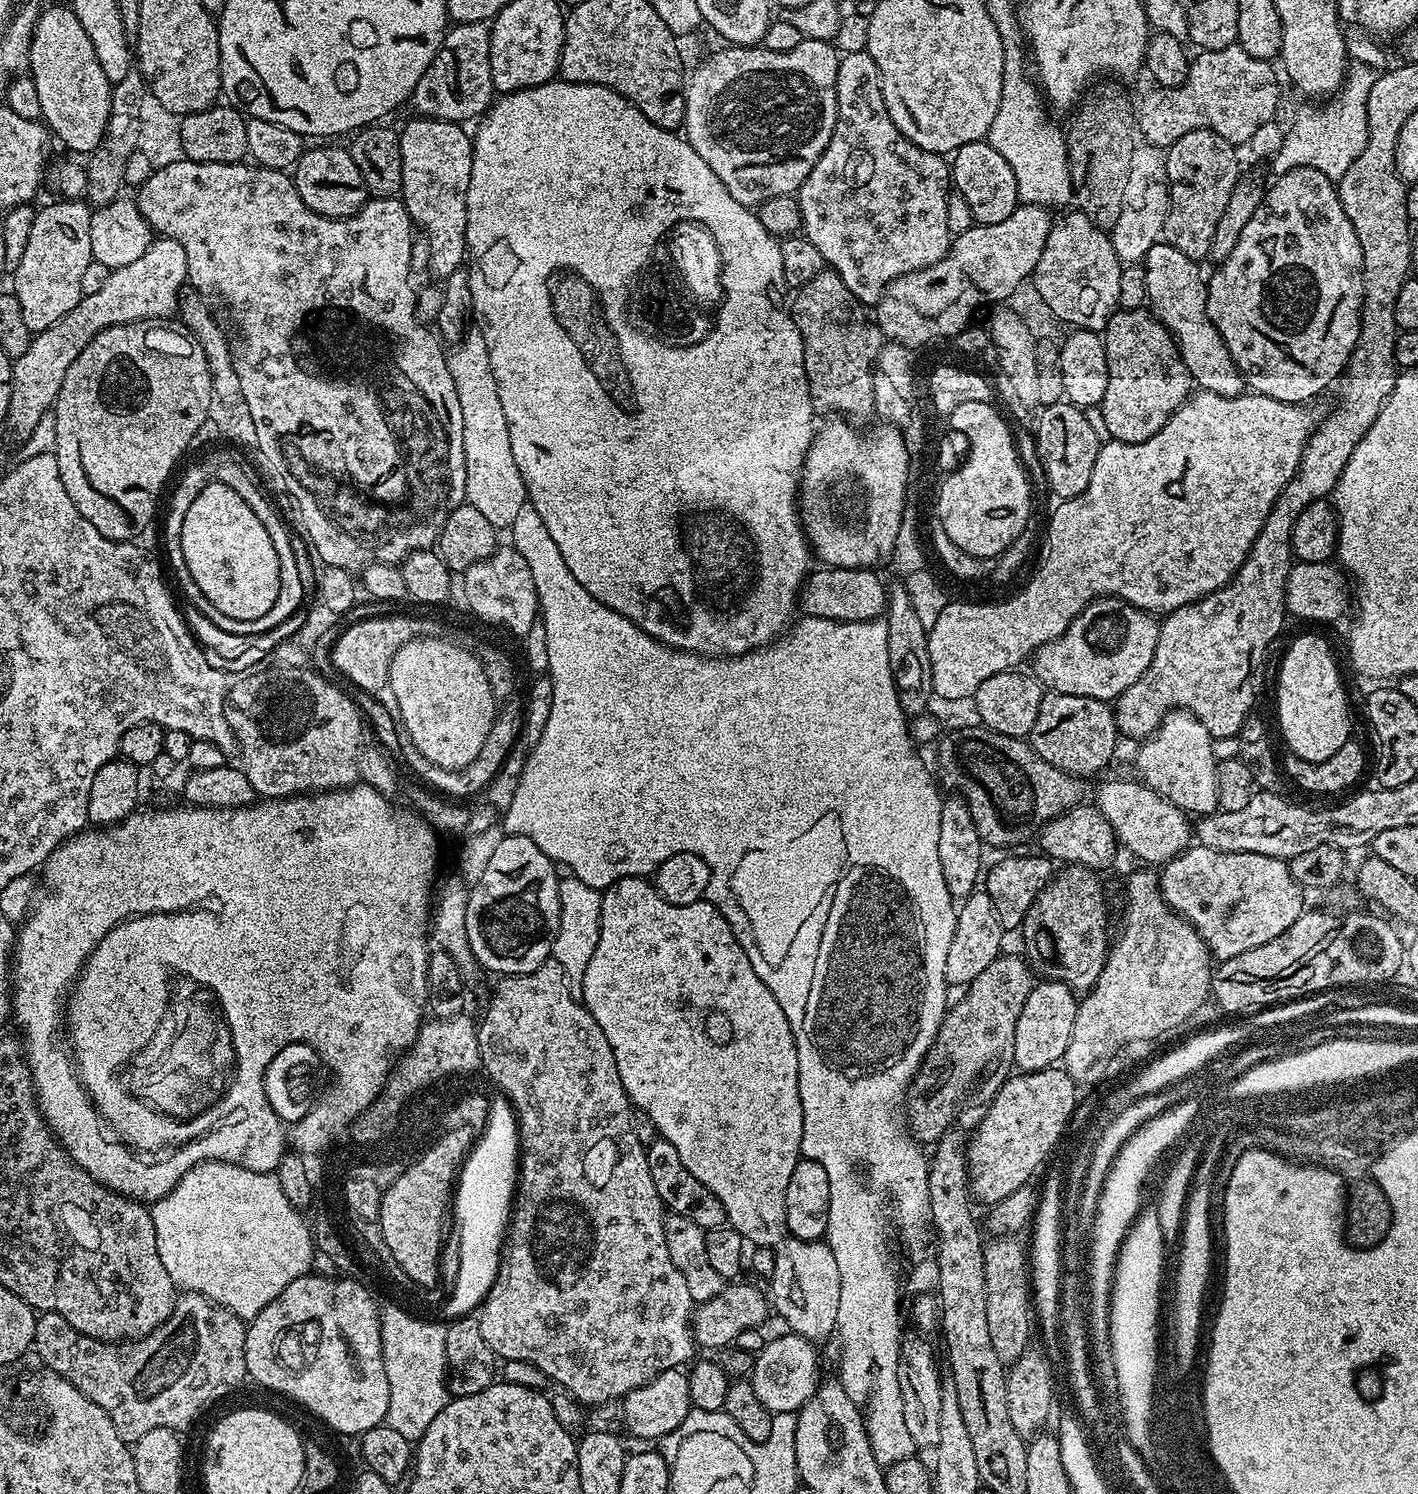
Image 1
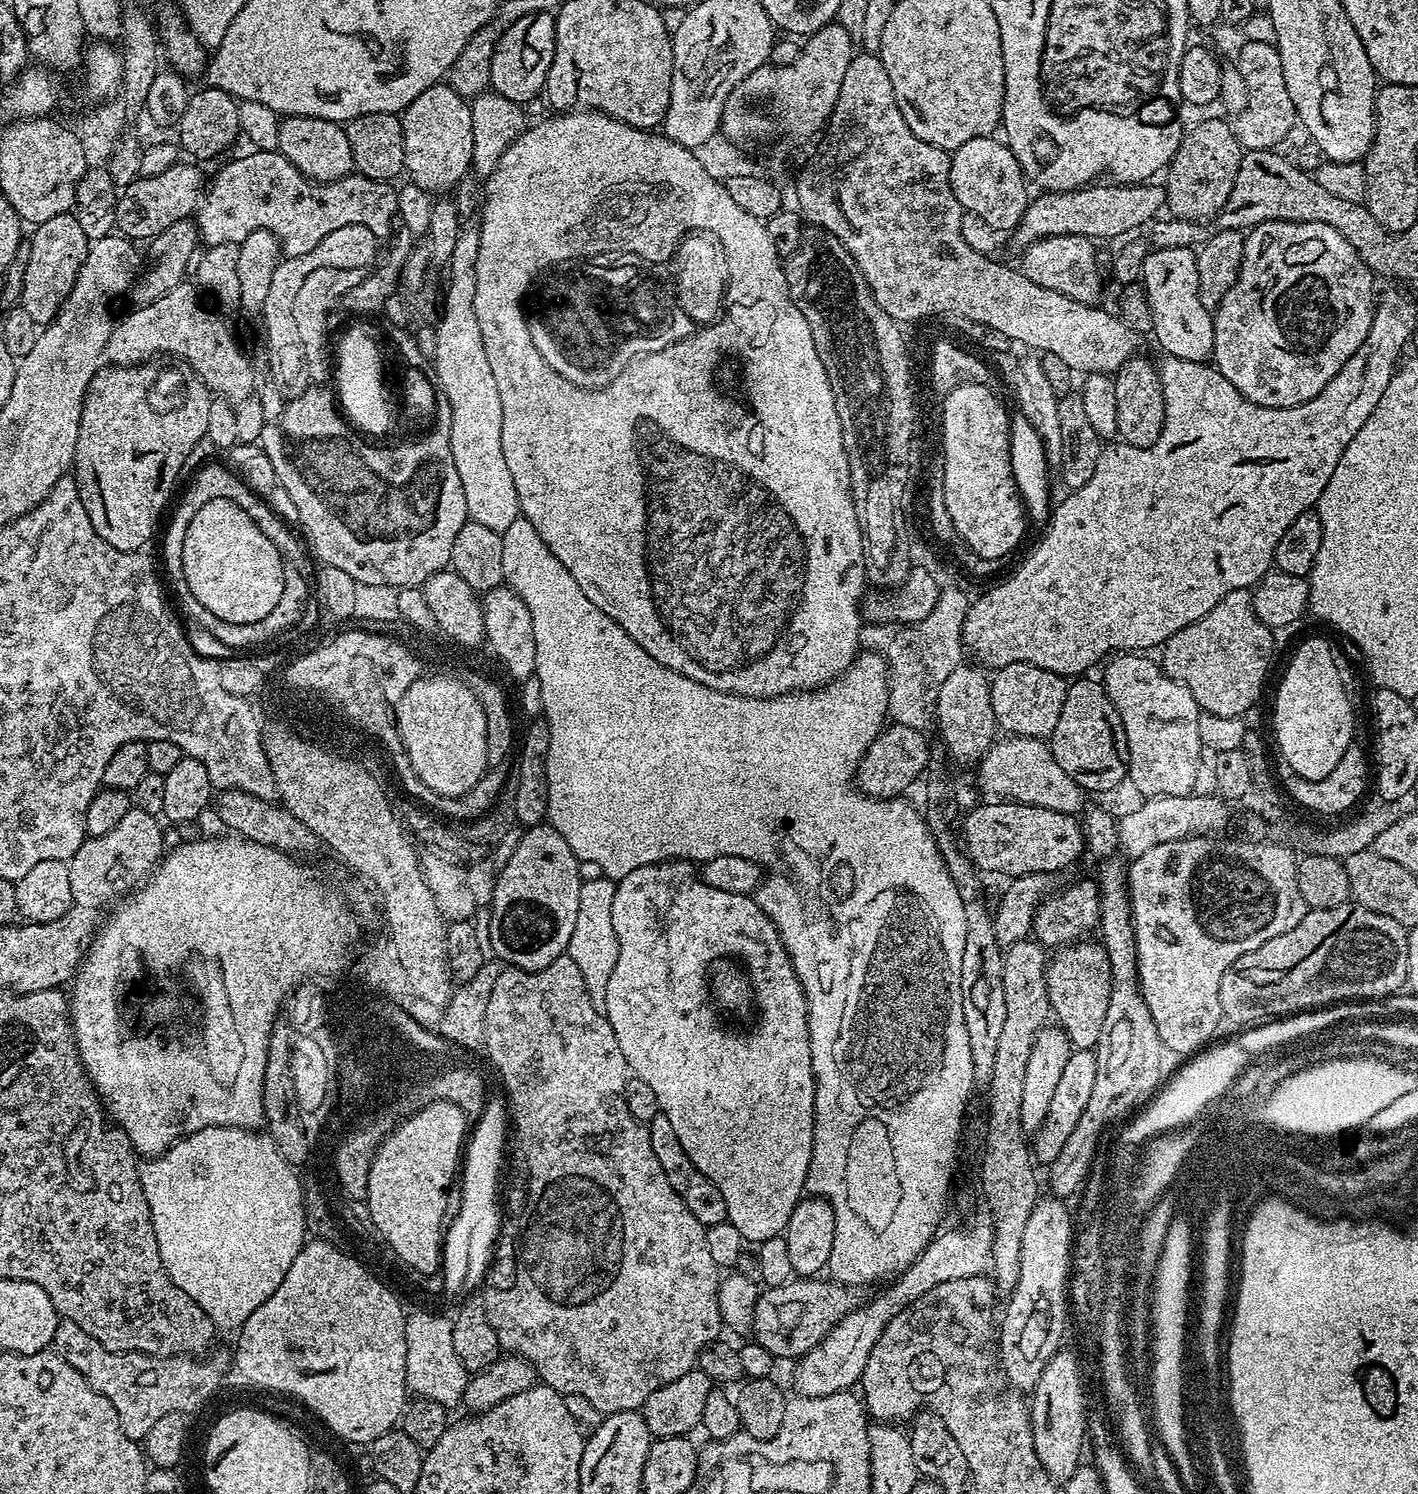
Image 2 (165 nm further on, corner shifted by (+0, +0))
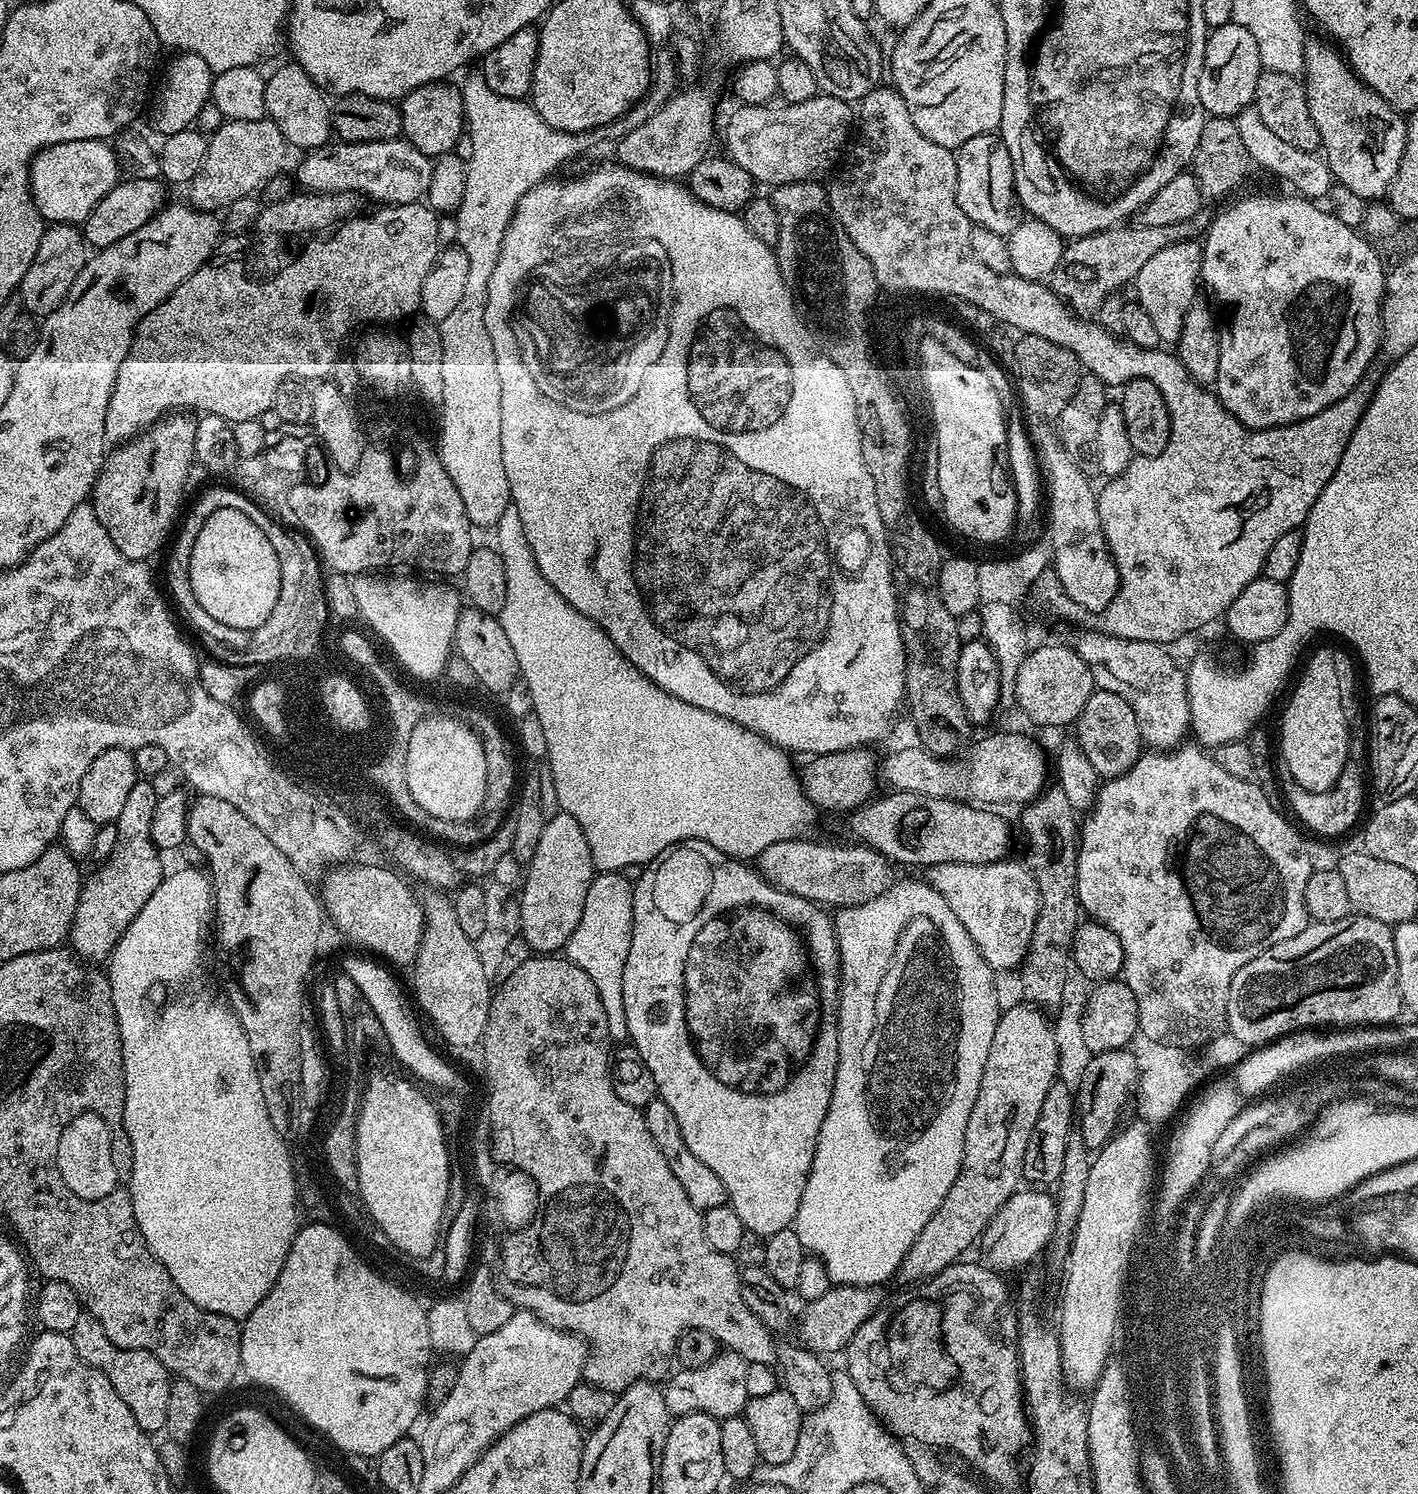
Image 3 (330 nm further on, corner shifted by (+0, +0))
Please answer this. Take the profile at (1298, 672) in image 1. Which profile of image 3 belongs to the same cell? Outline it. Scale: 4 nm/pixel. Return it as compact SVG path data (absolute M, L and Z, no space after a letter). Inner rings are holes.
M1320 648L1308 660L1288 705L1284 708L1284 717L1280 720L1280 756L1288 767L1287 775L1302 790L1325 792L1338 782L1338 774L1350 763L1348 756L1348 716L1344 713L1344 700L1340 697L1340 672L1336 669L1336 660L1328 648Z

